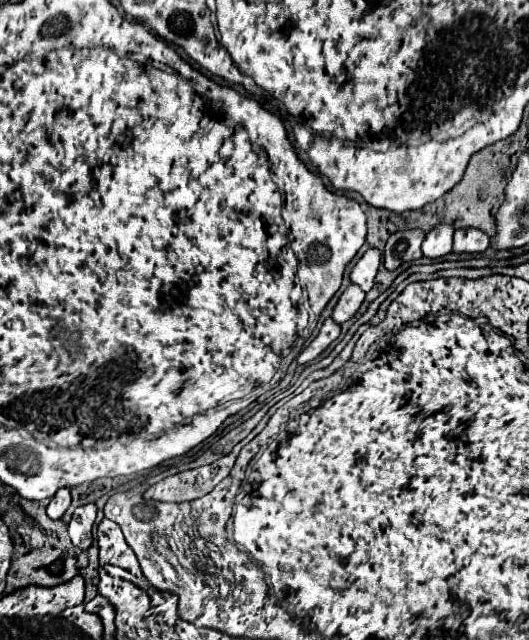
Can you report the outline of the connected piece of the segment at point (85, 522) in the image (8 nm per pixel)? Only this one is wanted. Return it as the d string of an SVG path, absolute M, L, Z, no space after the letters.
M85 504L85 506L79 506L75 510L75 514L69 522L69 538L81 550L87 550L93 542L95 516L97 516L97 506L95 504Z

